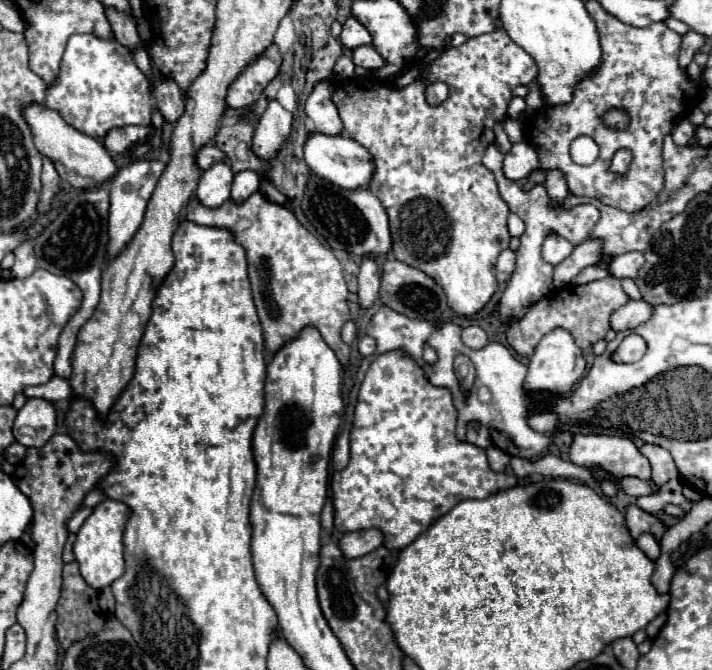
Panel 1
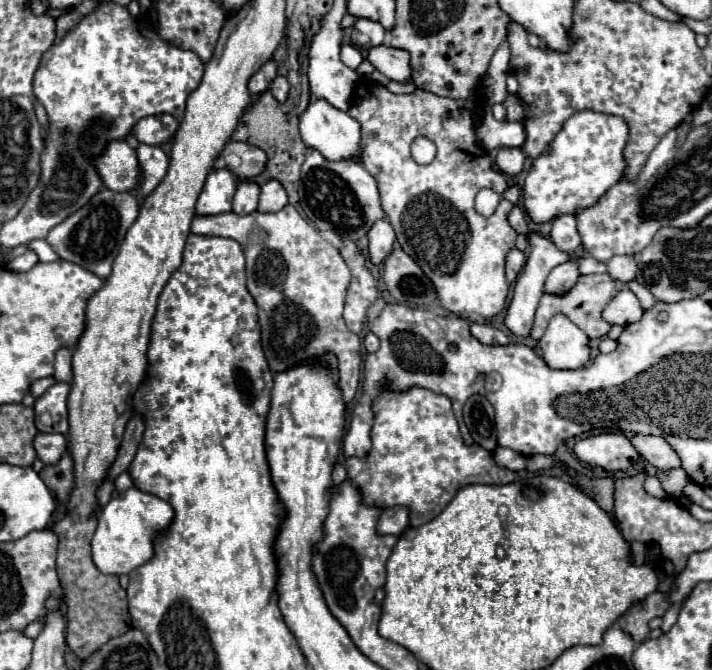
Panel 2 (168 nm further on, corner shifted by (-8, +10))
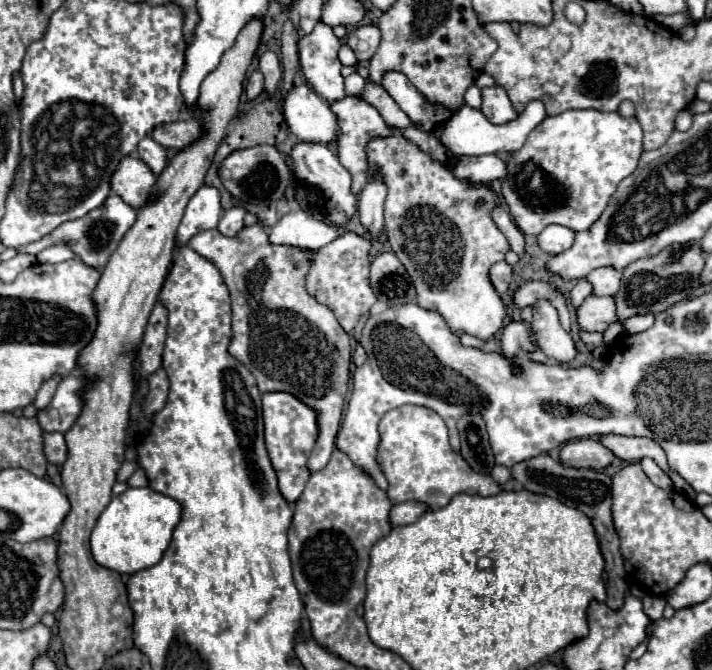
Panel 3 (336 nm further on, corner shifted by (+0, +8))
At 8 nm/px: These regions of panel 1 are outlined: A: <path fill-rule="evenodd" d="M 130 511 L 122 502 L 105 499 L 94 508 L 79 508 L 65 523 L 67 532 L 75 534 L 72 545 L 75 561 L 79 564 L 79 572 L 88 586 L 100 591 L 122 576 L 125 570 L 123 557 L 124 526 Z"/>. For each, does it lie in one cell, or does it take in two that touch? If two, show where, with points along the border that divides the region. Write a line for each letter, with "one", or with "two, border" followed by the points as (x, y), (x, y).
A: two, border (93, 508), (83, 521), (75, 534)

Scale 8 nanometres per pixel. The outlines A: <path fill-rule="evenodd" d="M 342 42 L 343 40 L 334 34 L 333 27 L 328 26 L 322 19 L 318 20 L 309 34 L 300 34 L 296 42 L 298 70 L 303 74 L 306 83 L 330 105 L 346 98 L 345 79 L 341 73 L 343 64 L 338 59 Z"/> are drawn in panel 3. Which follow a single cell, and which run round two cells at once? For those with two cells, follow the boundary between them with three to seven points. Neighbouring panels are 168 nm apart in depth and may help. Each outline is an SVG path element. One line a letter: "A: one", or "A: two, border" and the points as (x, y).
A: one

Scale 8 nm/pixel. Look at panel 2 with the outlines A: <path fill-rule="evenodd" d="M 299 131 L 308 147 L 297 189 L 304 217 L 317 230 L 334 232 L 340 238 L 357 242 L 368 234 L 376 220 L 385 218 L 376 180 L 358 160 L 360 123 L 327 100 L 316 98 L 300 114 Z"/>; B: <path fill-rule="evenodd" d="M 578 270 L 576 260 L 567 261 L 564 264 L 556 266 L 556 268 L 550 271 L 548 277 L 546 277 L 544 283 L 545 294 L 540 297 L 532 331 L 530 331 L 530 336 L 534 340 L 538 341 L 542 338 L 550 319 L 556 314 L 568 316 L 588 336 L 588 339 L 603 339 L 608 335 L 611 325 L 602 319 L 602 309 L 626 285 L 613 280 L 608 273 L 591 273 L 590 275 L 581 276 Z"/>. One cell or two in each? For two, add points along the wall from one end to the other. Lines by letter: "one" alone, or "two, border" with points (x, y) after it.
A: two, border (308, 149), (317, 149), (327, 159), (331, 160), (357, 159)
B: two, border (580, 275), (572, 287), (562, 295), (545, 293)

